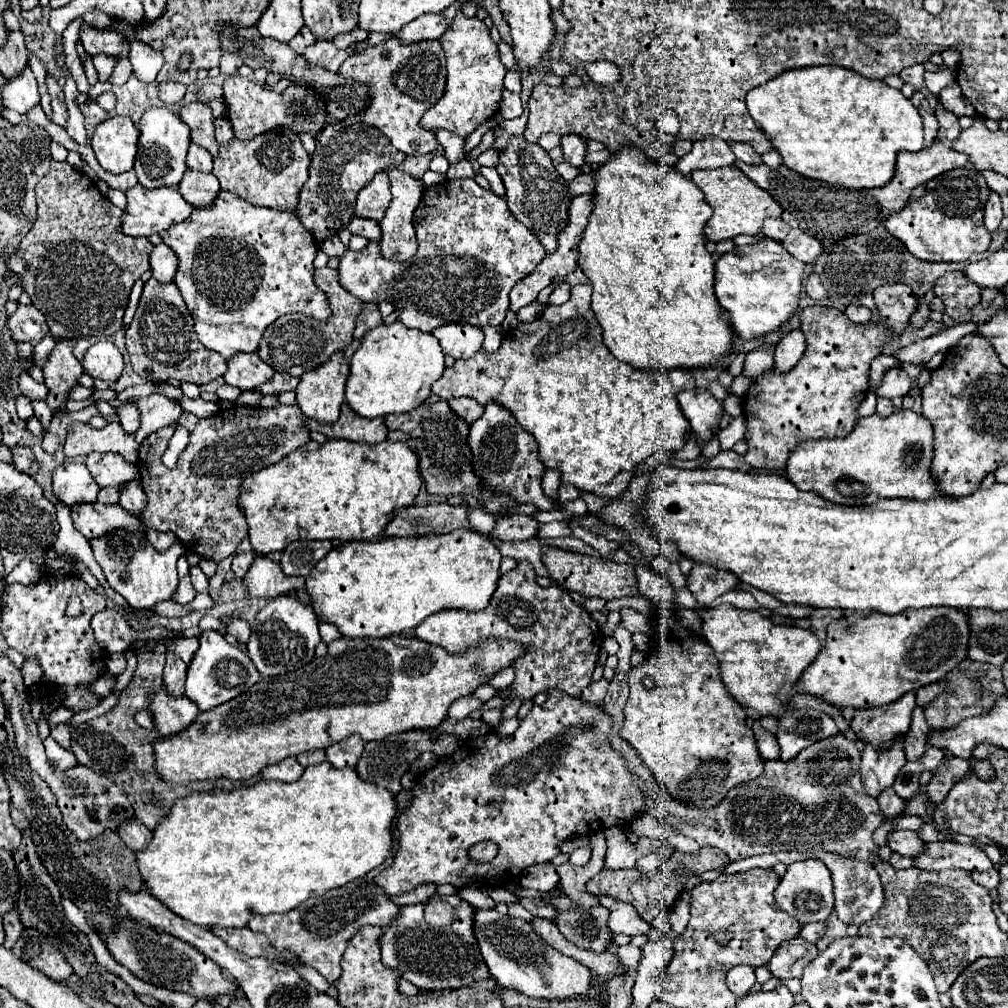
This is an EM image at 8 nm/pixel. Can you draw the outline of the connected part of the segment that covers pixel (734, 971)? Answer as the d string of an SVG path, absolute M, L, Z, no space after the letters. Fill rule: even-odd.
M734 966L726 974L726 986L736 996L748 994L754 984L756 984L756 976L754 976L754 968L750 966Z

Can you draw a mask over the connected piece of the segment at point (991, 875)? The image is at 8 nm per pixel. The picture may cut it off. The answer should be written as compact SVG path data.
M990 868L990 870L986 870L986 872L972 870L970 876L974 878L974 882L978 882L980 886L984 886L984 888L988 888L988 890L996 888L998 882L1000 882L1000 878L998 878L998 870L996 870L996 868Z

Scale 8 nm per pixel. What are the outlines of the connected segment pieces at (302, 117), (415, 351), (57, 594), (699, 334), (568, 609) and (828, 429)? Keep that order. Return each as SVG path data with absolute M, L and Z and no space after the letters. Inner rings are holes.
M234 74L234 76L228 76L224 80L222 88L224 88L226 106L228 106L226 116L232 122L234 136L240 140L254 138L266 130L272 130L274 126L288 126L296 134L298 132L310 132L314 136L318 130L322 130L328 124L328 114L324 110L326 106L322 102L322 98L306 86L290 84L284 94L276 94L266 86L260 86L260 84L248 80L240 74Z
M400 320L394 324L380 324L364 334L350 358L346 404L364 418L402 414L418 408L430 396L430 386L442 372L444 352L432 334L406 328Z
M44 574L34 586L10 584L6 588L6 606L2 610L2 634L10 648L24 654L24 658L38 658L42 664L42 682L56 684L64 692L64 706L76 712L98 706L98 696L90 694L86 686L94 682L106 670L106 652L94 642L90 630L90 618L106 608L106 598L96 594L78 576L66 576L62 580L52 574ZM70 596L78 596L84 606L84 614L78 618L66 616L66 604Z
M622 146L618 152L614 152L600 168L594 170L594 192L592 192L592 214L588 220L588 226L582 232L582 238L578 240L578 266L588 276L594 292L592 292L592 310L596 314L598 324L602 326L602 340L608 346L608 350L622 362L644 368L644 370L656 370L656 368L704 368L716 364L716 360L724 360L726 354L732 350L732 328L728 324L728 314L718 306L718 300L714 296L714 256L706 252L704 248L704 226L710 220L712 208L704 200L702 190L692 184L692 180L684 174L680 174L672 166L664 166L660 162L648 160L644 152L640 152L634 146Z
M526 560L518 562L512 572L500 576L498 588L484 610L442 610L442 614L426 618L426 622L414 630L414 636L444 646L454 654L460 654L462 650L474 646L478 640L490 636L522 642L528 652L514 662L516 680L510 686L510 700L516 696L528 700L548 688L556 688L568 696L580 698L582 690L590 684L602 646L600 628L592 620L590 612L584 614L584 608L578 606L558 584L550 584L548 588L538 586L534 566Z
M880 286L874 300L882 322L876 326L852 324L840 310L828 306L808 306L800 312L800 328L806 336L806 350L798 364L786 372L764 372L742 396L746 418L748 450L744 460L762 470L784 470L792 450L812 438L844 438L858 422L858 406L866 398L870 360L882 354L890 334L902 334L908 318L916 310L910 286Z

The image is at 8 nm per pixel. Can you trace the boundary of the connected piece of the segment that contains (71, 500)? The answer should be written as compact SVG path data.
M68 462L52 470L52 490L58 500L72 506L76 502L94 502L100 488L84 464Z

